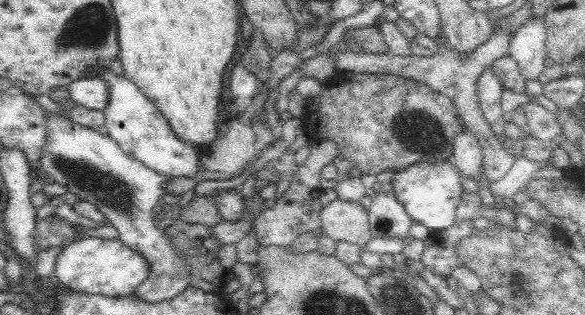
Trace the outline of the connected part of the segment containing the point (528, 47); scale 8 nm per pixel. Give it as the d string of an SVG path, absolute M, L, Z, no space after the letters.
M531 16L514 31L511 38L509 53L519 63L521 74L526 79L537 81L543 72L543 57L547 37L547 24L544 16Z

